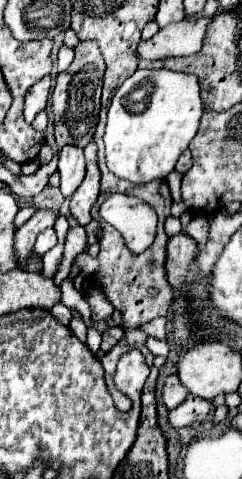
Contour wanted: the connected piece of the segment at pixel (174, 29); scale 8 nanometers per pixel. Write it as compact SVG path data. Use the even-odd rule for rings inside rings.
M203 17L199 21L187 21L173 23L169 27L159 29L155 37L149 41L141 41L135 49L137 59L149 59L149 61L163 61L167 57L187 57L195 55L201 49L205 27L211 17Z

